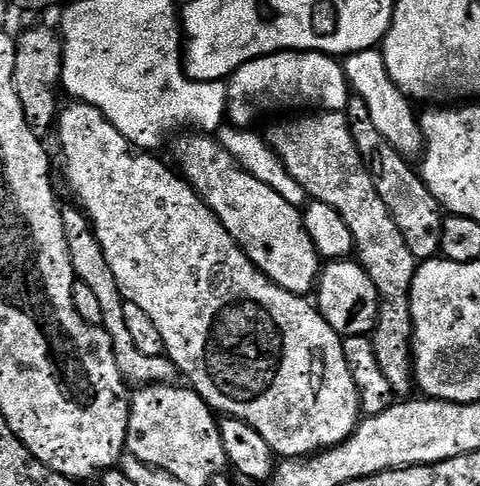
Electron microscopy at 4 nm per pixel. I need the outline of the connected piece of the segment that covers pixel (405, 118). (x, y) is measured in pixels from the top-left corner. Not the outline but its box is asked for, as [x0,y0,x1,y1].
[342,48,418,155]

